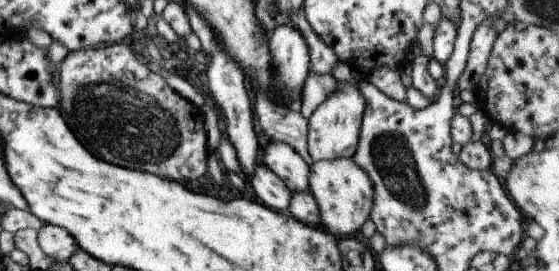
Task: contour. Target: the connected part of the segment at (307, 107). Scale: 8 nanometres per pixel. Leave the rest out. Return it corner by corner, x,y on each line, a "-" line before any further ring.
309,71
303,88
300,109
298,109
302,117
309,120
318,105
324,103
326,97
334,94
338,83
339,81
332,74
318,75

